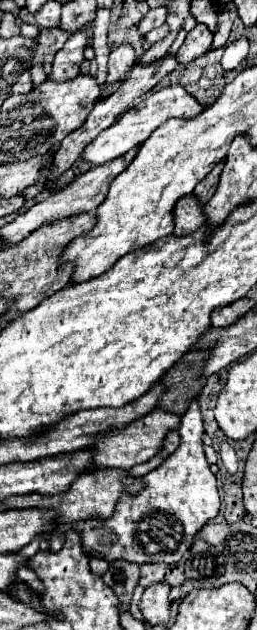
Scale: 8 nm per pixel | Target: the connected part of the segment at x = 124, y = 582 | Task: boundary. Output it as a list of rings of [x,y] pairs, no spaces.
[[[110,563],[108,571],[102,575],[102,579],[116,591],[116,595],[120,597],[120,611],[124,611],[130,605],[130,597],[132,591],[138,583],[140,577],[140,565],[138,563]]]

